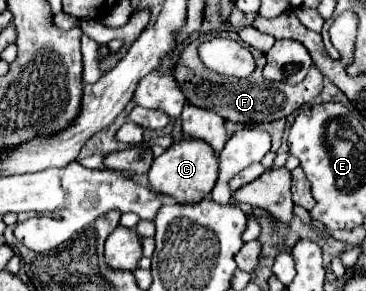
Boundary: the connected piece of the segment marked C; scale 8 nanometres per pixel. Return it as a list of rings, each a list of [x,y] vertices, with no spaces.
[[[181,139],[165,149],[163,155],[153,159],[147,175],[155,193],[159,191],[163,195],[169,195],[177,203],[197,203],[213,189],[219,175],[219,161],[215,151],[209,149],[207,143],[201,143],[201,139]]]

